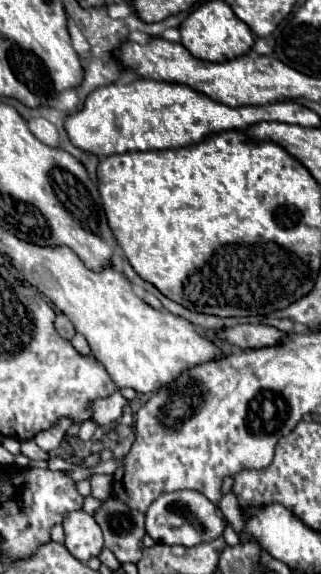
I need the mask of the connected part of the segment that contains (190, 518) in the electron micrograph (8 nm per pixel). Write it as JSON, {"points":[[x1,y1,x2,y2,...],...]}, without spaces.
{"points":[[178,490,162,494,146,512,146,532,162,544,180,544,180,546,198,546,200,542,212,542,224,536,226,520,218,516,216,506,196,490]]}

